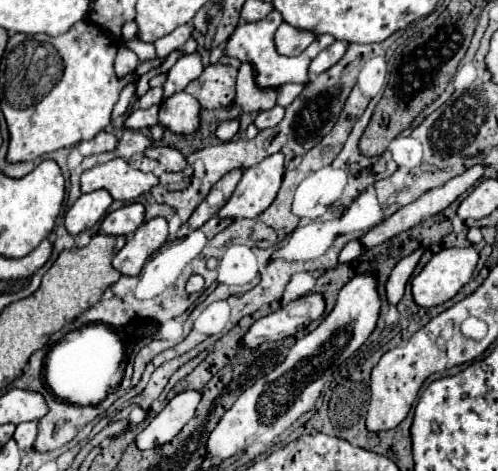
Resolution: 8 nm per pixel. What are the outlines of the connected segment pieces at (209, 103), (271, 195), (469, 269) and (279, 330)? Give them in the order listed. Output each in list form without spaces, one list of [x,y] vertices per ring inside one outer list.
[[[209,64],[199,78],[195,78],[185,92],[195,96],[201,108],[227,108],[235,100],[237,68],[223,64]]]
[[[271,154],[251,166],[239,180],[229,202],[219,210],[219,218],[255,218],[271,206],[283,180],[283,154]]]
[[[471,244],[467,248],[443,248],[437,254],[433,254],[433,258],[411,282],[411,292],[413,292],[415,304],[419,304],[423,308],[431,308],[431,306],[439,306],[439,304],[445,304],[447,300],[451,300],[471,280],[477,262],[479,262],[479,250],[475,244]]]
[[[309,294],[293,300],[291,304],[259,318],[251,330],[239,340],[243,348],[257,348],[263,342],[283,340],[293,336],[299,328],[309,326],[313,320],[321,318],[325,310],[325,300],[321,294]]]

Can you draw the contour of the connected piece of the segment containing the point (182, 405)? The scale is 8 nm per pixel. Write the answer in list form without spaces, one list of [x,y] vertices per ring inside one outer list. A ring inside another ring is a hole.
[[[195,390],[181,392],[173,400],[169,400],[169,404],[153,418],[153,422],[143,432],[137,434],[135,438],[137,448],[149,450],[171,442],[181,432],[181,428],[193,418],[199,400],[201,394]]]

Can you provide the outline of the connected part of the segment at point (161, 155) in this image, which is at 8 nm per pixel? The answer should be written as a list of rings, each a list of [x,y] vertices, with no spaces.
[[[151,146],[145,150],[145,156],[157,160],[167,172],[179,172],[187,166],[183,154],[175,148],[169,148],[169,146]]]

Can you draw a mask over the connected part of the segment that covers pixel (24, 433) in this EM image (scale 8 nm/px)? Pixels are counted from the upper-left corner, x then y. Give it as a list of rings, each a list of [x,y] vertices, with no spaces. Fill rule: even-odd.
[[[23,422],[17,426],[17,430],[13,434],[13,440],[17,442],[19,450],[33,448],[35,438],[37,438],[37,422]]]

